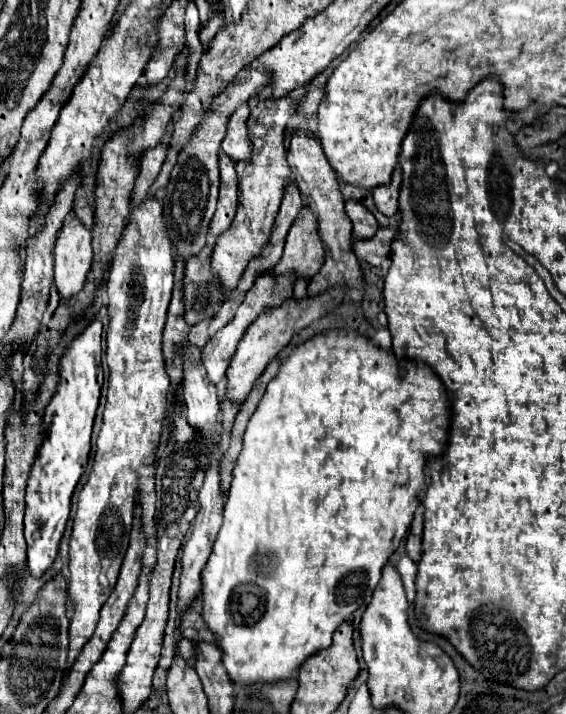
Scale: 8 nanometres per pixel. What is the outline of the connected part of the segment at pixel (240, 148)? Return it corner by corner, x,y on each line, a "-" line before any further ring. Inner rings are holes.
249,106
237,108
237,112
233,112
233,116
231,116
227,136
221,144
223,152
235,162
241,162
241,160
247,162
253,156
253,142
249,138
247,120
249,120

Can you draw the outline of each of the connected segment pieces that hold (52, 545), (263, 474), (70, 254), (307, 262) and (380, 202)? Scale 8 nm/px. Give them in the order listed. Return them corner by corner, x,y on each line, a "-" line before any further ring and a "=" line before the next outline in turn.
91,322
77,340
69,344
61,358
61,380
49,408
45,410
45,440
41,452
37,456
37,464
33,464
33,472
29,476
29,492
27,492
27,512
25,512
25,540
27,540
27,570
33,578
43,576
59,554
59,544
69,520
71,510
71,494
83,476
83,466
87,466
89,450
91,450
91,428
95,410
101,396
103,384
103,368
101,368
101,322
=
325,330
323,334
299,344
297,350
283,360
277,376
267,384
267,390
245,430
243,450
233,470
233,482
225,502
223,526
213,544
209,562
201,572
203,620
215,636
217,648
223,654
221,664
235,684
255,686
289,680
309,656
313,656
319,648
327,648
331,644
333,632
355,610
367,604
367,598
373,594
377,582
381,580
381,568
399,546
419,506
417,498
423,486
425,456
437,456
443,452
449,434
447,430
449,396
445,386
441,386
437,380
437,374
433,374
433,370
421,362
399,362
393,352
385,352
373,346
369,338
357,334
355,330
=
69,218
55,244
55,286
61,298
71,298
83,290
91,262
91,232
77,218
=
305,206
287,234
283,258
273,272
279,276
293,274
295,278
311,280
311,276
315,276
323,264
323,254
325,252
317,234
315,216
=
395,168
393,176
391,176
391,182
383,184
383,186
377,186
373,190
373,200
375,200
375,206
381,214
385,214
385,216
395,216
397,214
397,210
399,210
399,206
397,206
399,186
401,186
401,170

